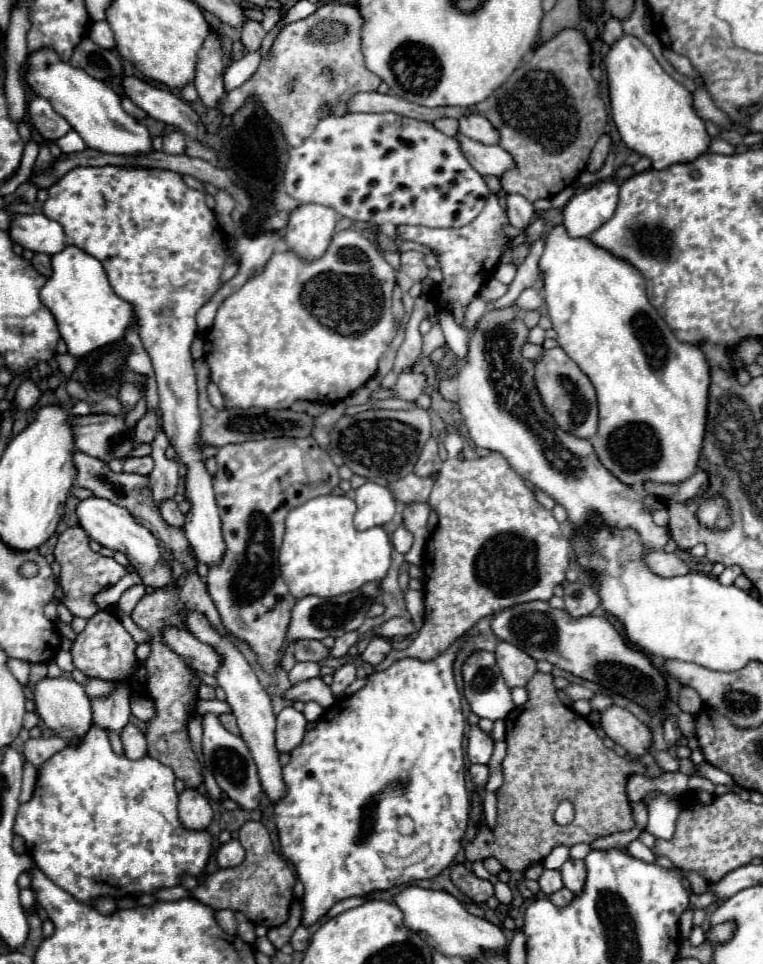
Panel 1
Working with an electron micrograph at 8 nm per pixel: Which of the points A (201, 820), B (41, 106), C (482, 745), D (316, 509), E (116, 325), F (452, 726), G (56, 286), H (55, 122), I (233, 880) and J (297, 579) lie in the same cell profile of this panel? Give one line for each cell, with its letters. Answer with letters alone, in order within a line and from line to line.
A
B H
C
D J
E G
F
I

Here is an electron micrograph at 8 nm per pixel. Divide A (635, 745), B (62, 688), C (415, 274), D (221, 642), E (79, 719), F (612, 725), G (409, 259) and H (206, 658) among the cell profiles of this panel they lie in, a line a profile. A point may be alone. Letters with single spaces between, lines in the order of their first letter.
A F
B E
C G
D
H

